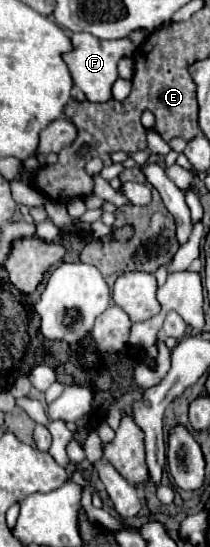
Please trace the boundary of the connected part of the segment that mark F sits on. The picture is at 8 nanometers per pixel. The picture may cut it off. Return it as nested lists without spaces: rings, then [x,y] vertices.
[[[71,33],[69,35],[73,49],[63,53],[63,61],[71,71],[73,83],[77,89],[81,89],[85,93],[85,97],[89,101],[95,103],[103,103],[111,97],[111,85],[117,79],[117,63],[121,57],[129,57],[135,53],[135,45],[125,37],[119,41],[103,41],[93,37],[91,33]]]

